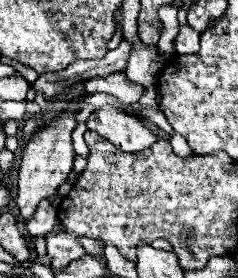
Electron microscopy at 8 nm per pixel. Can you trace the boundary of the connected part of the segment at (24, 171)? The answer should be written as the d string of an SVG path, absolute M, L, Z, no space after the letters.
M68 109L62 111L62 117L54 123L50 123L48 127L40 129L24 149L22 165L18 169L18 197L16 197L18 211L24 221L32 219L36 205L40 201L56 195L56 189L68 179L68 175L72 171L72 161L76 155L72 149L72 137L70 137L74 131L74 125L76 125L74 115L76 115L74 111L68 111Z

